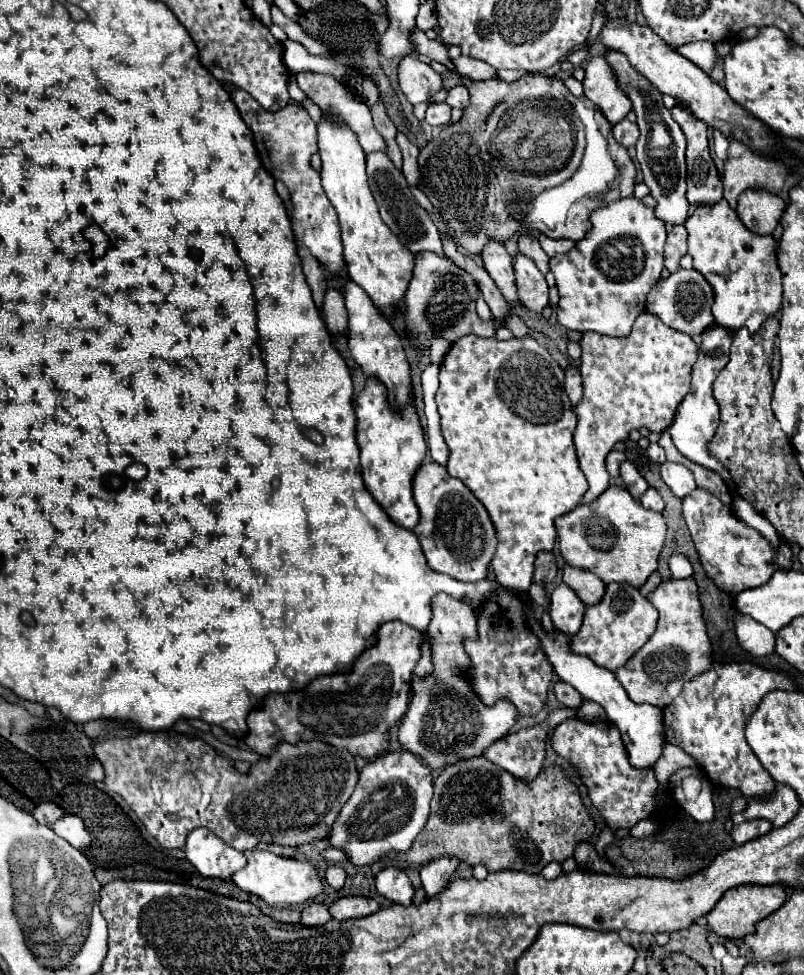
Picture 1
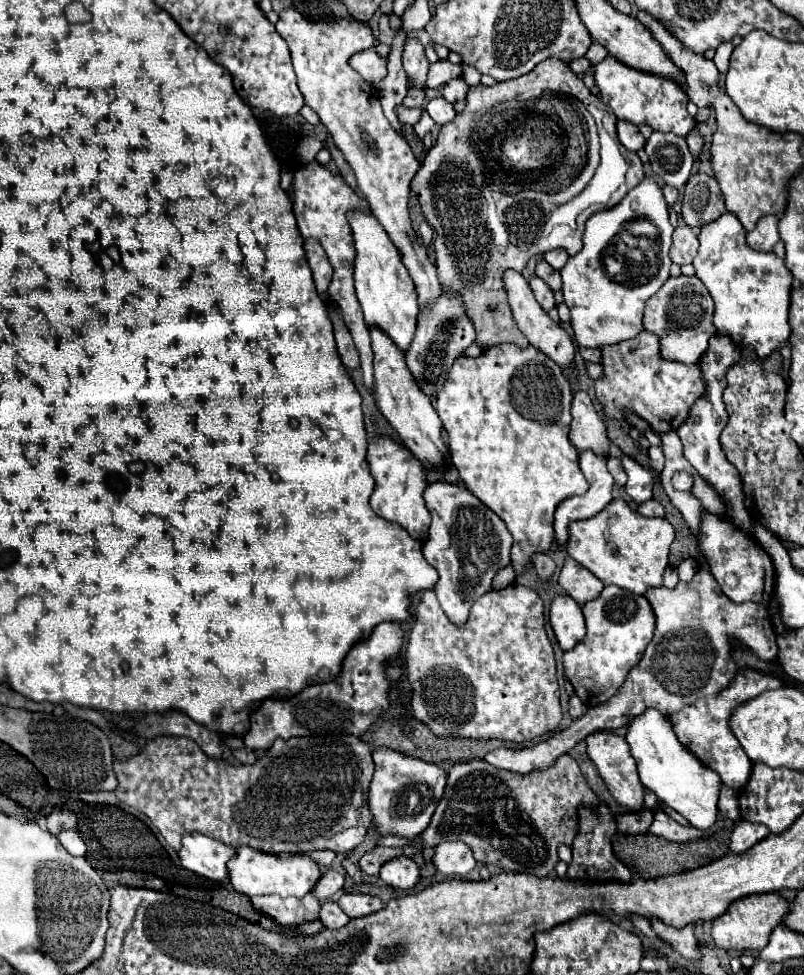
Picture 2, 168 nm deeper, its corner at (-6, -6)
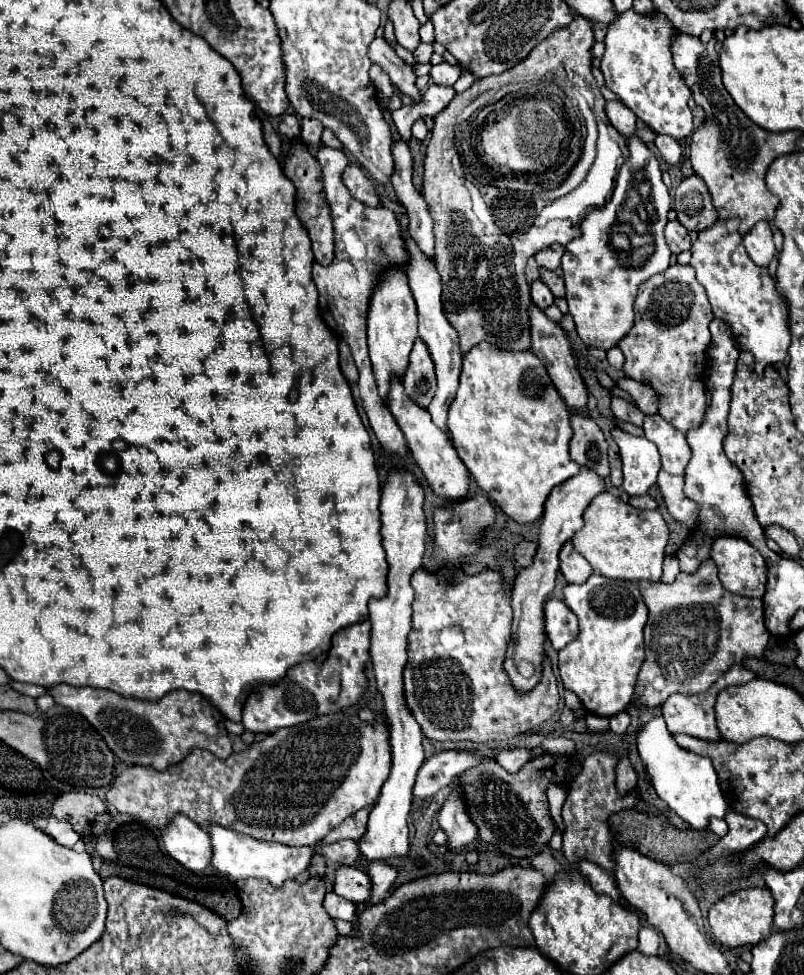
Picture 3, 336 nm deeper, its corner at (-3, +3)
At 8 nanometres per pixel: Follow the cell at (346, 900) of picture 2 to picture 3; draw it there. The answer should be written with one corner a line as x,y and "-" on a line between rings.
339,866
333,892
351,900
357,906
363,906
371,898
371,880
363,870
355,866

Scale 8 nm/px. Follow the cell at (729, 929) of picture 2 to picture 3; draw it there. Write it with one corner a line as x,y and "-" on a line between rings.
747,888
747,890
737,890
733,894
727,894
709,910
709,926
713,938
725,948
757,944
765,940
773,928
773,904
775,898
767,888

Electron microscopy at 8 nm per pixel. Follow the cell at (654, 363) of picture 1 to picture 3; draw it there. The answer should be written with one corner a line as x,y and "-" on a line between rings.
587,466
581,468
581,472
563,484
555,486
549,494
549,500
545,502
545,514
541,518
539,526
539,550
535,554
535,560
529,568
523,568
515,580
515,596
513,596
513,638
507,648
507,660
505,670
515,684
517,690
527,692
531,690
539,678
541,678
541,658
545,654
543,642
545,642
545,624
543,624
543,602
555,588
555,576
559,570
559,550
561,546
571,540
571,536
581,530
583,518
581,514
589,506
591,498
605,492
605,478
595,474
593,470
587,470

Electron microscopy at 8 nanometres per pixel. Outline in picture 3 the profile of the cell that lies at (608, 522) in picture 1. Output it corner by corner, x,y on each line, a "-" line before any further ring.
603,492
583,512
583,528
571,538
575,550
593,566
601,576
613,580
651,580
661,578
665,546
669,528
659,510
637,510
629,502

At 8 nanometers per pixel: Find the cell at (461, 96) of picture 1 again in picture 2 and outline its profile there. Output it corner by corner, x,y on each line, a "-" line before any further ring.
450,79
444,85
444,99
450,103
466,99
466,93
468,93
468,85
464,83
464,79

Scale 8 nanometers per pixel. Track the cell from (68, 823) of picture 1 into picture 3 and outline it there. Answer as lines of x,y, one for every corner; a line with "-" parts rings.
49,818
49,826
47,826
45,832
51,834
59,844
69,846
69,848
73,848
73,846
79,842
79,834
71,828
71,824
69,824
67,820
55,820
55,818

